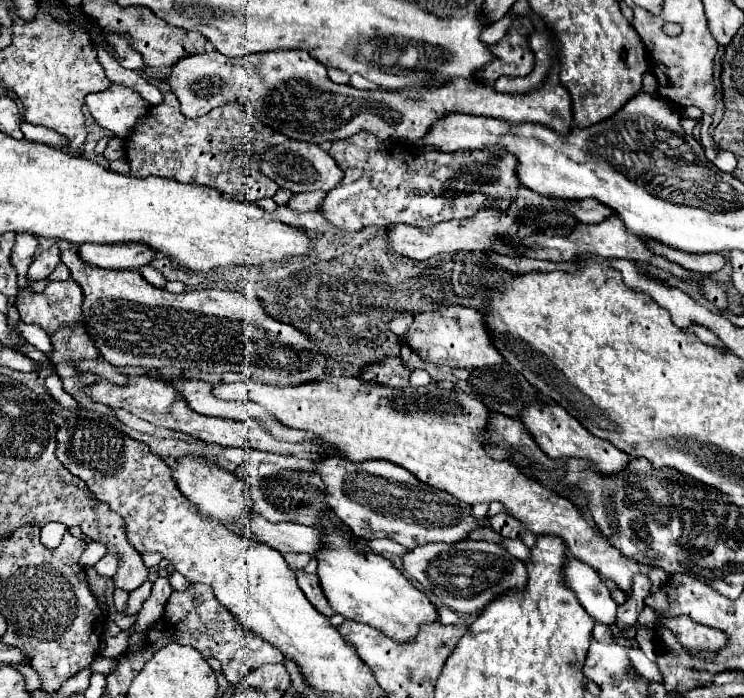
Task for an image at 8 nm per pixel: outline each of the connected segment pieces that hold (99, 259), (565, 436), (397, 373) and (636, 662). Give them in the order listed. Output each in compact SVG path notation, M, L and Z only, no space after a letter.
M82 244L78 246L78 256L96 268L104 270L138 270L150 264L154 258L152 250L144 244L126 246L104 246L104 244Z
M558 404L528 406L528 408L524 408L522 420L524 420L524 426L528 428L528 432L534 436L536 444L552 460L558 460L558 458L586 460L586 462L592 462L596 466L596 472L606 474L606 476L614 476L614 472L624 472L624 468L630 464L630 456L626 452L620 452L612 442L596 438L594 434L590 434L582 424L578 424L576 418L572 418Z
M388 356L382 362L368 364L368 368L362 368L360 376L368 382L404 388L404 386L408 386L408 380L410 380L410 368L400 358Z
M636 646L628 648L628 658L630 658L632 666L634 666L646 680L662 682L662 674L660 674L660 670L656 668L656 664L654 664L652 660L646 658L646 654L644 654L640 648L636 648Z

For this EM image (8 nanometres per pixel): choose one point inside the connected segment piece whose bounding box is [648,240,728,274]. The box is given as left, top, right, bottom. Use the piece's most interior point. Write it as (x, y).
(704, 263)

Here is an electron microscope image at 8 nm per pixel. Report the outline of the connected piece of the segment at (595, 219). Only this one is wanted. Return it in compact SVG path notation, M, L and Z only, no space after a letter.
M576 200L574 206L570 206L570 210L584 224L598 224L600 220L612 216L612 210L608 206L598 204L598 200Z

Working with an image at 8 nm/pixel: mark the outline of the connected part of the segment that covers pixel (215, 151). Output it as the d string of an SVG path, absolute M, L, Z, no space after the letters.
M168 90L164 92L164 100L158 106L150 106L140 118L132 136L124 138L124 152L132 176L144 178L154 174L178 182L194 182L242 198L244 202L258 202L272 198L278 184L256 168L256 160L260 160L268 148L284 140L288 138L264 126L246 104L228 102L200 118L186 118L180 112L180 102L174 92Z

